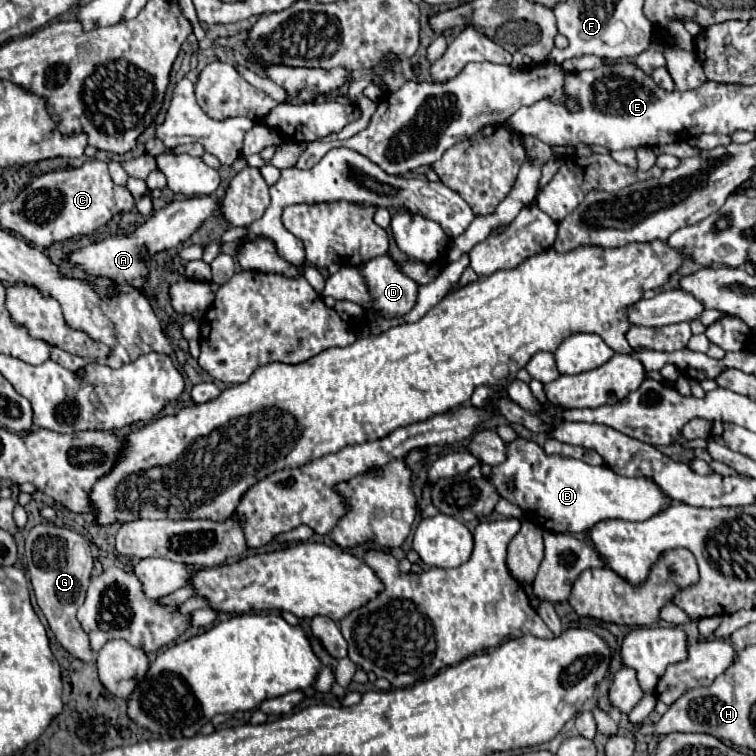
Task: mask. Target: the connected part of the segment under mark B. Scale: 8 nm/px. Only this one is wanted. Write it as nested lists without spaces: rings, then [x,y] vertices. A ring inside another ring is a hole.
[[[517,436],[505,446],[507,458],[501,464],[491,466],[491,476],[487,480],[501,498],[521,506],[525,518],[541,530],[579,534],[597,524],[597,520],[607,518],[641,522],[655,516],[671,502],[657,484],[649,484],[649,480],[617,476],[605,466],[591,466],[577,458],[547,454],[539,444],[523,436]],[[509,478],[515,478],[515,492],[509,492],[505,486],[509,484]]]

